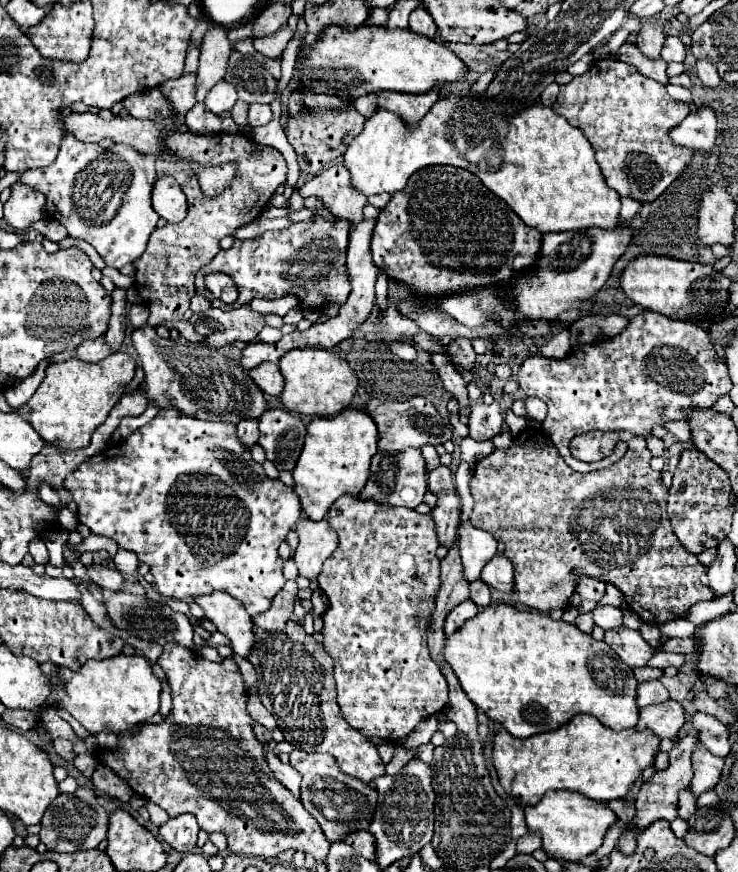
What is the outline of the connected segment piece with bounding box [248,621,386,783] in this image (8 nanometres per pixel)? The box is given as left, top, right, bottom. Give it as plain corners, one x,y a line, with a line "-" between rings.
288,621
284,631
274,633
254,627
254,647
248,661
256,669
260,701
276,717
278,729
290,745
302,751
330,753
342,773
364,783
372,783
376,777
386,773
376,747
352,729
340,713
336,703
332,657
314,641
314,637
306,635
300,623

